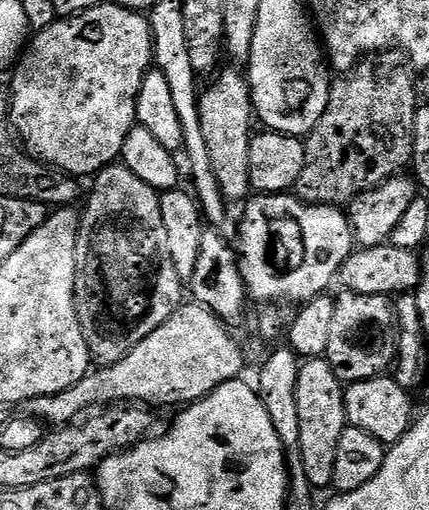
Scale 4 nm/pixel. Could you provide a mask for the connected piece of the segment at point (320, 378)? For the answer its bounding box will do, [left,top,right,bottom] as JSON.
[296,357,348,490]

